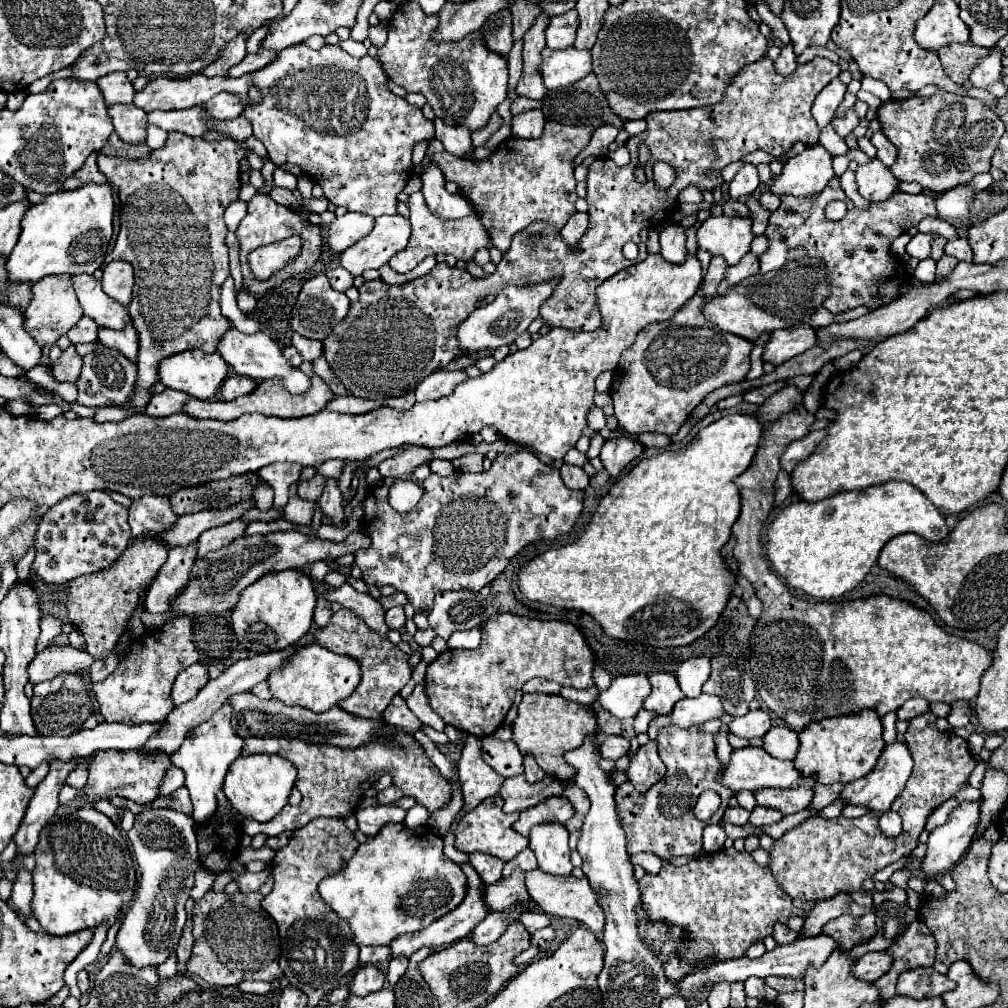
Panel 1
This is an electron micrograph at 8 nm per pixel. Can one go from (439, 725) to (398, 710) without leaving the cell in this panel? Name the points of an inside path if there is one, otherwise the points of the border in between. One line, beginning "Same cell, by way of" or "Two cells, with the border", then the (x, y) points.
Two cells, with the border (406, 700), (410, 710), (412, 710), (413, 714), (415, 714), (415, 716), (423, 724)

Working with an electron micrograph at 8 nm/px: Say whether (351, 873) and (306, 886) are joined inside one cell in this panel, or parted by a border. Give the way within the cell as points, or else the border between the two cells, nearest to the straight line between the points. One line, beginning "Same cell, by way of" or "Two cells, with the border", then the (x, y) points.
Two cells, with the border (359, 844), (354, 855), (345, 861), (343, 868), (338, 873), (326, 876), (318, 886), (318, 892), (322, 900), (338, 915), (338, 918), (341, 918)

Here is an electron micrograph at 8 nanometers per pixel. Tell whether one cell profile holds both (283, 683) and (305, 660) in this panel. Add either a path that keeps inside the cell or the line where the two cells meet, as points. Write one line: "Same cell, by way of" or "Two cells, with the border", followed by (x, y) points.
Same cell, by way of (294, 671)

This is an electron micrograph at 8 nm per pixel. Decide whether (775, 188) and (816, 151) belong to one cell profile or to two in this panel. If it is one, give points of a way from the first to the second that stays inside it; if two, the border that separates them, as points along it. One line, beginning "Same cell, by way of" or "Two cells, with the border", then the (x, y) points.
Same cell, by way of (799, 175)

